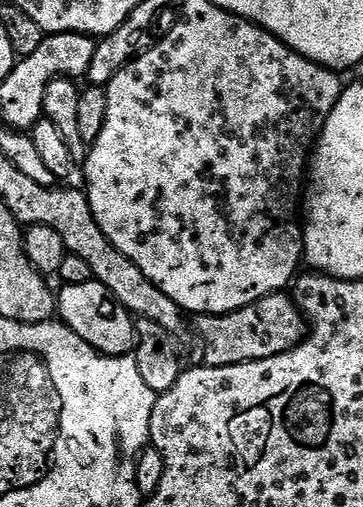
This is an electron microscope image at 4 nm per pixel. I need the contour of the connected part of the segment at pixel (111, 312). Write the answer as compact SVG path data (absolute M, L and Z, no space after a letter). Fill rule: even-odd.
M98 282L64 285L58 291L58 315L82 341L102 355L131 355L136 349L136 324L133 316Z

